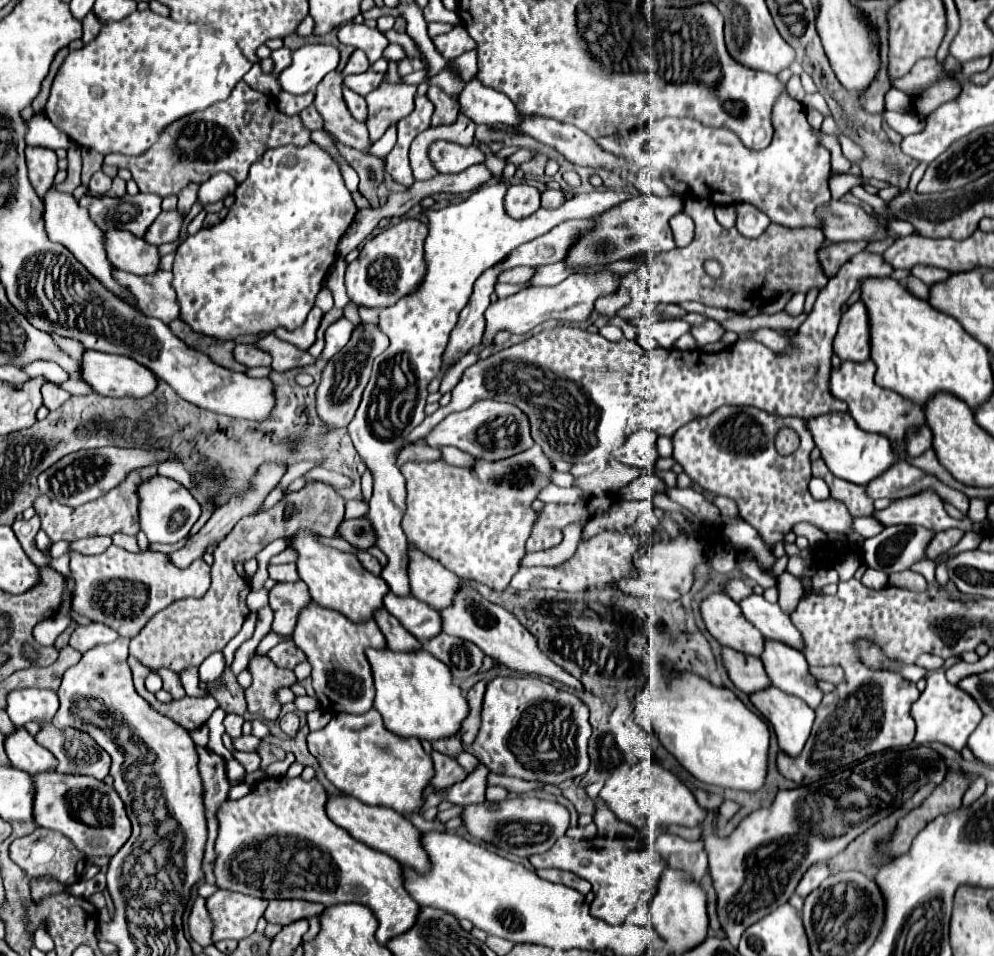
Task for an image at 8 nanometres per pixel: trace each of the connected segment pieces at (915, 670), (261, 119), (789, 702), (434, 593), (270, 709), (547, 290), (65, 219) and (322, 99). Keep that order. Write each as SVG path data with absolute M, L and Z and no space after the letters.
M917 665L901 667L899 671L901 671L901 675L903 675L905 679L909 679L909 681L913 681L913 683L917 683L917 681L919 681L921 677L925 677L925 673L927 673L923 667L917 667Z
M239 81L237 87L231 91L229 99L219 101L203 111L203 119L201 119L199 111L185 115L185 117L173 121L173 125L169 125L169 129L165 129L165 133L161 133L161 137L157 137L157 141L143 155L139 155L139 157L107 155L105 163L129 169L133 173L133 181L139 185L141 193L157 193L161 197L167 197L167 195L177 195L191 181L195 181L195 183L207 181L217 171L225 171L231 177L235 177L237 183L241 183L241 181L245 181L249 167L255 161L259 161L267 149L279 147L279 145L289 145L289 143L305 145L305 143L309 143L309 133L311 131L307 131L301 125L301 119L297 115L289 117L285 113L279 113L275 101L269 95L263 95L263 93L251 89L245 81Z
M769 687L761 693L749 695L759 713L773 725L781 751L797 757L809 739L815 713L805 701L783 693L777 687Z
M407 549L407 571L411 579L411 593L441 611L453 603L453 595L457 593L461 579L449 569L441 567L429 555L419 549Z
M253 657L249 661L249 671L253 675L253 683L245 689L247 709L253 715L263 715L261 719L275 721L281 711L281 703L275 693L281 687L291 687L297 683L297 677L289 669L275 667L269 657Z
M607 271L607 273L591 273L591 275L571 275L555 287L529 287L517 295L497 299L485 311L483 341L489 341L491 345L497 331L509 331L517 335L527 333L547 319L563 319L571 323L587 321L597 297L601 297L603 293L613 293L615 289L617 289L617 273Z
M55 187L49 189L49 193L45 193L43 197L43 205L45 205L45 211L43 211L43 221L45 221L45 231L47 231L47 237L55 243L61 243L63 247L67 247L77 261L81 261L81 265L93 275L97 277L109 291L113 291L115 295L123 297L125 301L133 303L135 301L127 295L127 291L123 287L119 287L113 279L113 265L109 263L107 259L107 253L105 253L105 247L103 247L103 233L101 229L97 229L97 225L89 219L89 213L85 207L81 207L77 203L77 199L71 195L71 193L63 193L63 191L57 191Z
M337 71L329 73L325 81L317 87L317 97L313 101L315 109L323 117L323 127L343 145L349 145L359 151L367 151L371 147L369 141L369 131L365 129L365 123L353 119L349 113L343 95L341 95L341 75Z

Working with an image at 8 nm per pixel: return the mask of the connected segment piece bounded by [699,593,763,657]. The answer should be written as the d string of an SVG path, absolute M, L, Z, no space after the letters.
M711 593L699 605L707 631L725 647L745 655L759 657L763 651L763 635L741 613L739 605L723 593Z

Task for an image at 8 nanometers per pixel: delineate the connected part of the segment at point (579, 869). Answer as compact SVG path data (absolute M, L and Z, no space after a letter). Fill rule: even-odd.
M561 837L557 843L543 855L529 857L535 869L563 869L571 871L577 877L589 881L593 885L595 901L591 903L591 913L597 919L603 919L609 925L621 925L625 917L635 909L637 901L643 893L653 893L657 889L657 881L665 871L667 863L655 849L649 847L633 847L631 839L611 839L611 837L595 837L577 841L571 837Z

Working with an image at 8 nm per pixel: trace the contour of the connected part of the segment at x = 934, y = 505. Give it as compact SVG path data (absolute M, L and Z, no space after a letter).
M923 489L921 493L905 499L893 501L887 509L873 513L883 525L921 525L933 531L945 531L957 527L961 531L969 531L969 523L959 519L951 519L945 509L941 497L933 489Z

